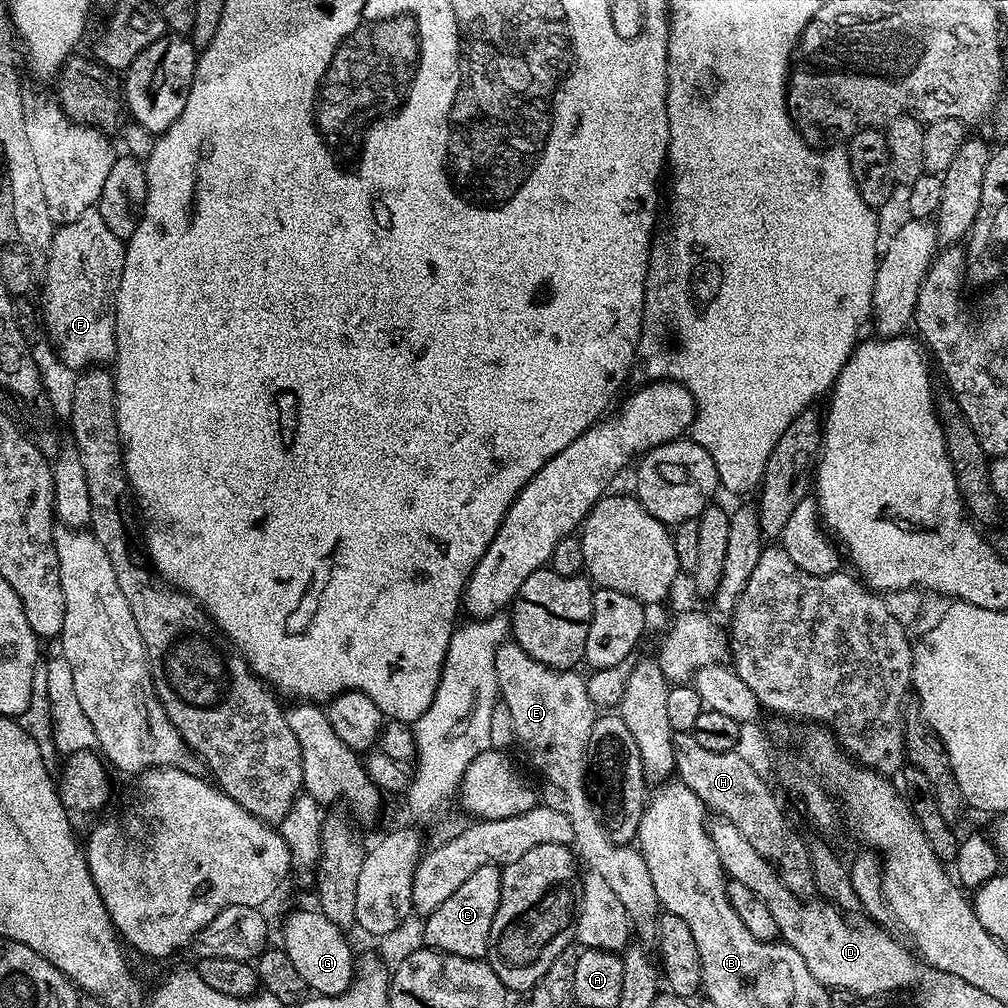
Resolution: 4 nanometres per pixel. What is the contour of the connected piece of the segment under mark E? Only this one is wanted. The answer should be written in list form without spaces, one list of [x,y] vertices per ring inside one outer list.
[[[506,642],[500,647],[494,658],[494,670],[498,674],[499,699],[510,710],[515,743],[524,747],[529,762],[545,776],[543,779],[566,794],[566,812],[570,826],[574,826],[572,844],[575,855],[583,863],[585,860],[591,871],[602,874],[618,902],[622,902],[635,935],[637,932],[645,940],[645,945],[655,945],[656,926],[662,909],[658,894],[654,894],[650,870],[646,870],[646,862],[639,850],[616,844],[608,837],[588,796],[586,746],[590,742],[590,730],[598,708],[588,693],[587,679],[583,675],[580,677],[579,671],[551,668],[530,658],[530,654],[515,642]]]

